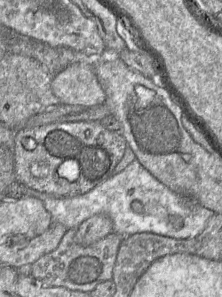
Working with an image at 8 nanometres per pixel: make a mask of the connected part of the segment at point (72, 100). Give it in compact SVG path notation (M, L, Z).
M77 61L53 77L51 88L62 104L94 106L105 103L106 94L91 61Z

